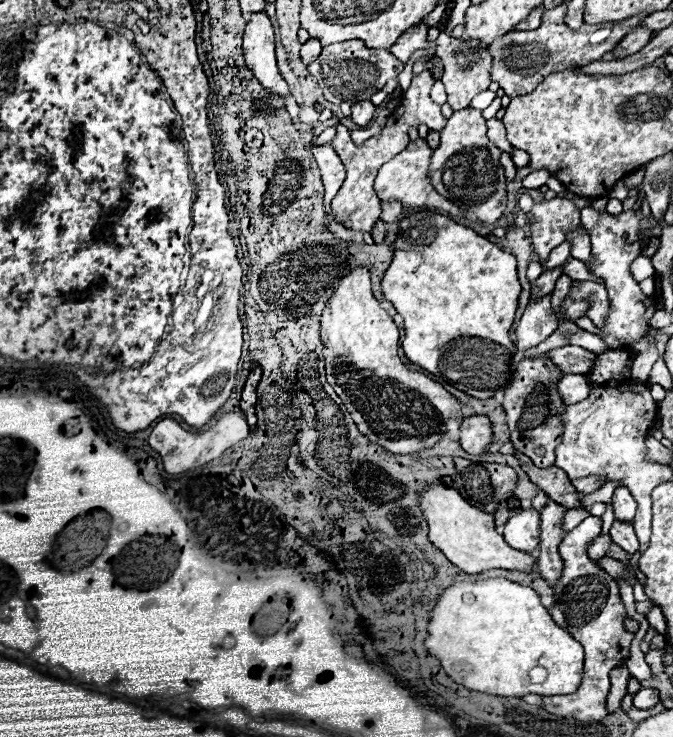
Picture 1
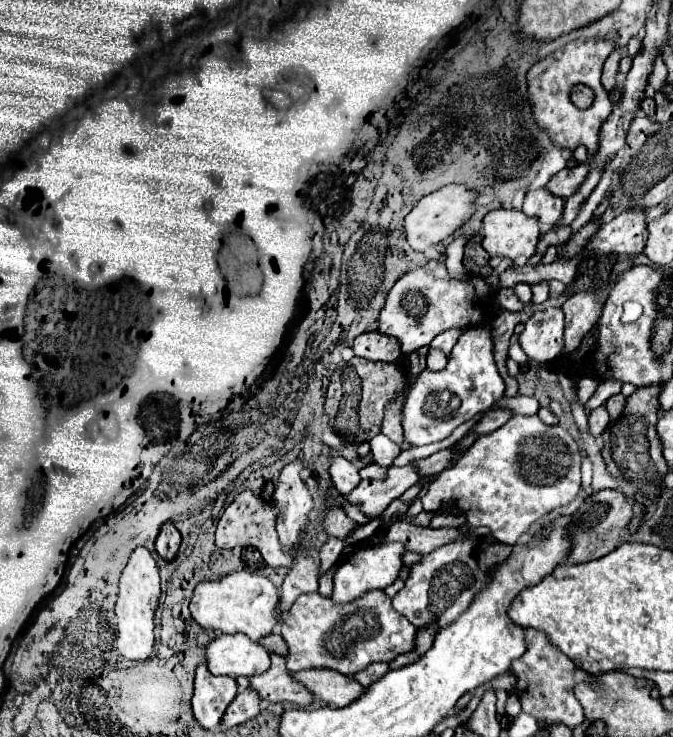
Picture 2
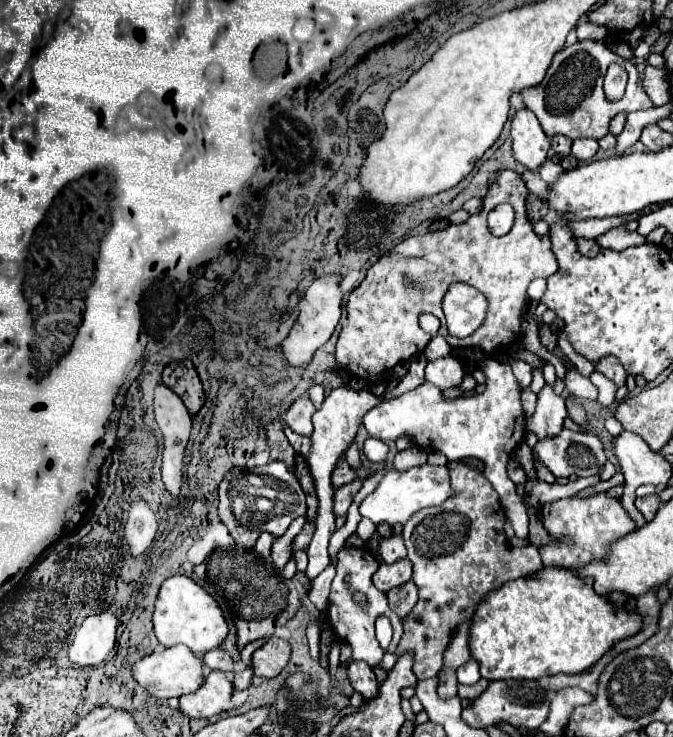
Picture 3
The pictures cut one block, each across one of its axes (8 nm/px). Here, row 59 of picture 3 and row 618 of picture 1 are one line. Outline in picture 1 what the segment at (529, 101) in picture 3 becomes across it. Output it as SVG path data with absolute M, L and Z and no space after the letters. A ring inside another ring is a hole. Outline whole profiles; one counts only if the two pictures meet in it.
M598 516L584 518L574 530L566 532L562 544L560 544L560 556L564 560L564 572L560 582L554 586L556 604L550 608L552 618L584 646L586 658L584 658L584 678L580 688L574 694L566 696L544 696L544 708L552 714L574 718L574 720L602 720L608 716L606 710L606 696L610 694L610 678L608 672L612 668L618 668L624 664L624 660L630 656L630 642L634 638L632 632L626 632L624 618L626 610L620 600L618 582L602 570L596 560L588 558L588 544L600 536L602 520Z

